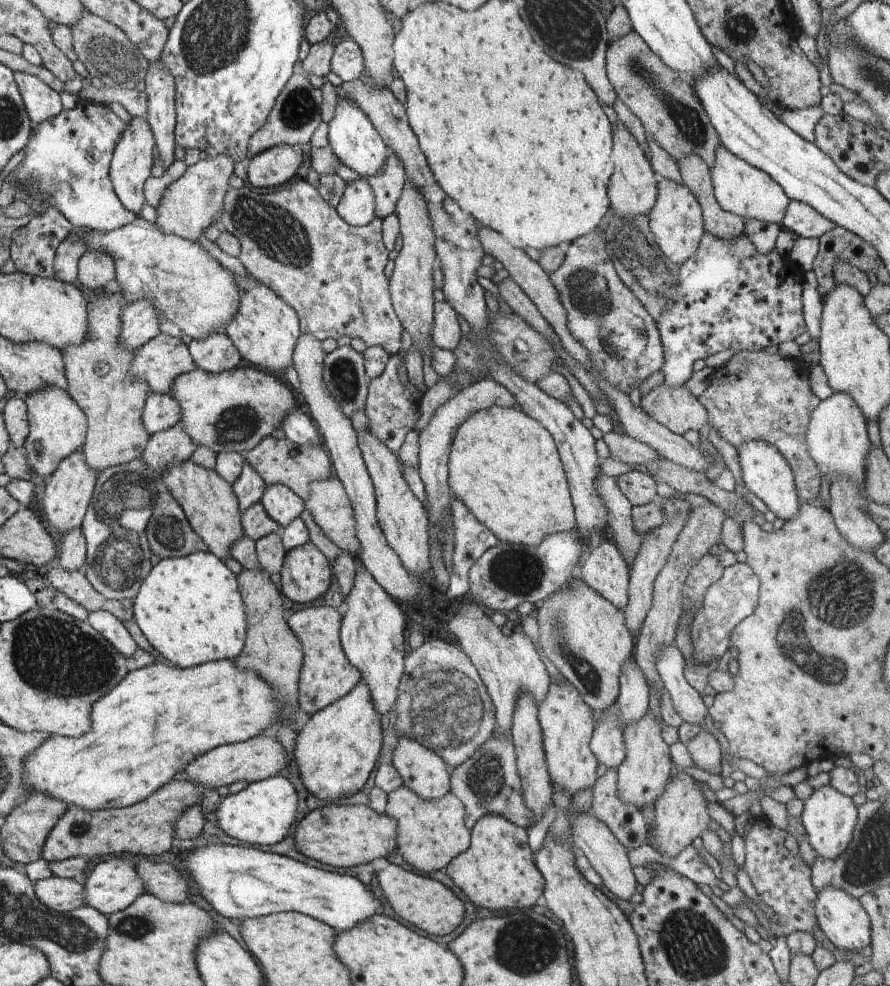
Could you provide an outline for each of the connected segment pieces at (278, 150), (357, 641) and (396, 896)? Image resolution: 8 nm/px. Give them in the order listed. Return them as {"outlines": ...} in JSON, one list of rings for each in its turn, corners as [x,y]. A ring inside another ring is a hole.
{"outlines":[[[[276,145],[265,151],[255,154],[246,164],[246,183],[254,186],[254,188],[279,188],[284,183],[297,177],[296,171],[302,164],[304,152],[300,145]]],[[[362,564],[356,568],[356,576],[345,598],[348,611],[341,624],[341,643],[348,660],[361,672],[361,678],[368,685],[371,701],[381,714],[388,712],[397,702],[403,664],[407,654],[406,644],[407,614],[399,602],[393,599]]],[[[392,863],[384,870],[377,872],[377,879],[388,902],[404,920],[416,928],[428,932],[430,936],[452,934],[464,920],[466,908],[462,900],[442,882],[405,871]]]]}

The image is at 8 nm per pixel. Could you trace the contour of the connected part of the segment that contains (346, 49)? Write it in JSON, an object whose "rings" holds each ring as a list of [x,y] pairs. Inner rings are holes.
{"rings":[[[344,38],[335,46],[331,58],[331,71],[347,83],[356,80],[365,72],[364,59],[359,44],[352,38]]]}

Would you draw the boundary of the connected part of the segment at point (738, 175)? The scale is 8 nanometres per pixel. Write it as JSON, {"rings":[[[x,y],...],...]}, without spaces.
{"rings":[[[724,146],[717,148],[715,163],[710,170],[715,199],[724,210],[733,212],[742,218],[756,219],[780,226],[786,207],[791,200],[769,174],[750,166]]]}

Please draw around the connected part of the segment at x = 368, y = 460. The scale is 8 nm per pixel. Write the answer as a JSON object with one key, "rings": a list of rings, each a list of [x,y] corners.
{"rings":[[[362,431],[357,433],[358,444],[365,460],[366,468],[371,478],[375,499],[377,502],[377,509],[375,517],[378,524],[384,533],[387,545],[392,547],[392,550],[400,557],[401,563],[406,567],[409,573],[418,575],[423,578],[424,572],[428,572],[431,568],[430,558],[430,532],[429,532],[429,520],[428,512],[423,502],[420,502],[419,498],[410,490],[408,483],[403,475],[402,462],[399,460],[397,454],[393,453],[372,431]]]}

